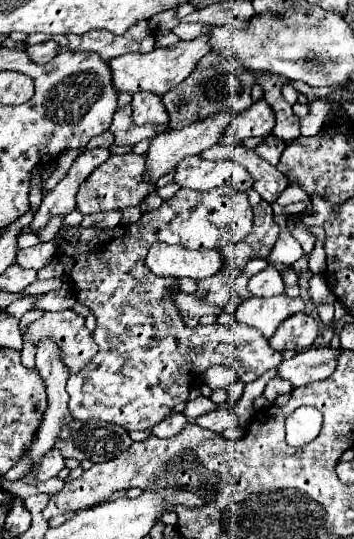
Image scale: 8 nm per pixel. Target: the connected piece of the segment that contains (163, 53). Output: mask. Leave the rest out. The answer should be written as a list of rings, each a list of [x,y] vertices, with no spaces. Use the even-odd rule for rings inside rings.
[[[206,27],[202,31],[202,35],[192,39],[192,41],[178,41],[176,45],[170,45],[170,47],[156,47],[154,51],[150,51],[146,55],[128,53],[128,55],[112,59],[110,69],[112,69],[112,77],[114,77],[114,87],[120,93],[124,93],[124,91],[128,91],[128,93],[150,91],[150,93],[156,93],[156,95],[164,95],[166,91],[176,87],[178,83],[182,83],[182,79],[186,79],[186,75],[192,73],[196,63],[212,51],[212,47],[208,45],[210,29],[212,27]]]

